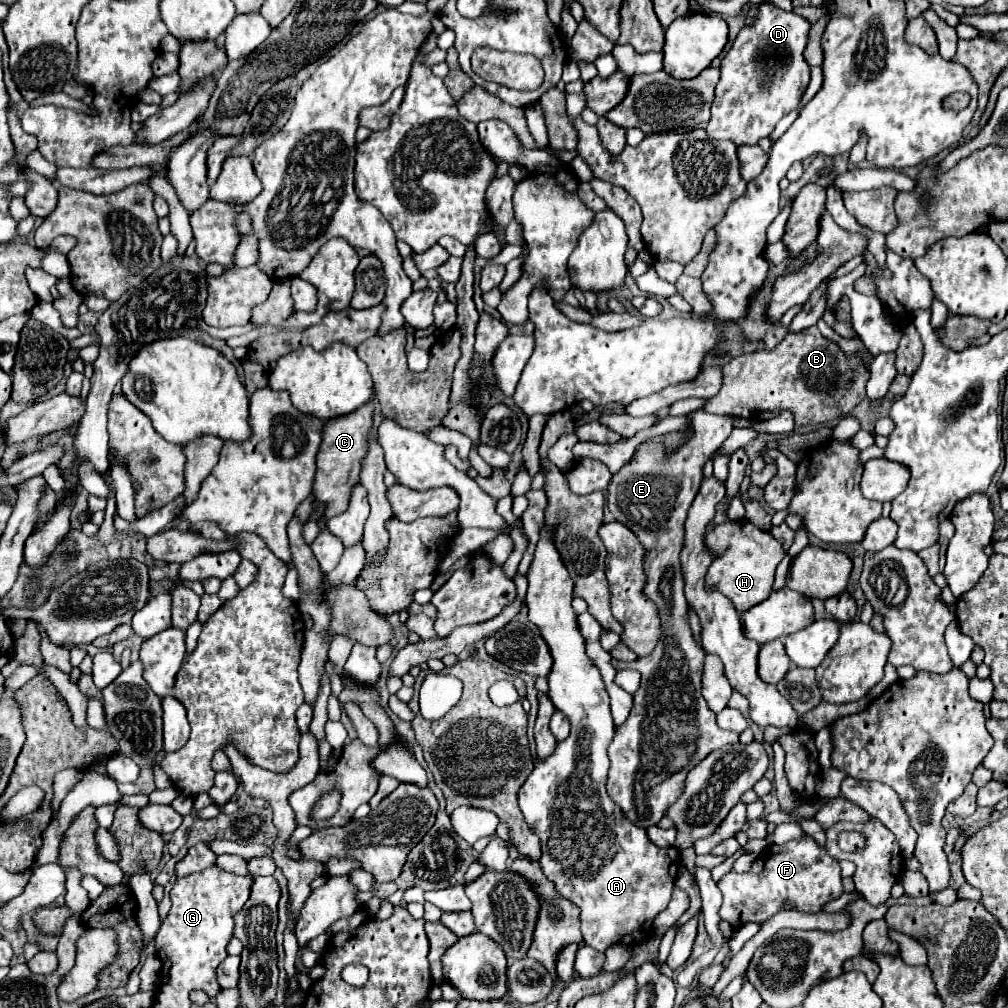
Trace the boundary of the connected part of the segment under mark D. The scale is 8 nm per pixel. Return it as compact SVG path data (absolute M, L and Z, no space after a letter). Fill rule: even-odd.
M769 2L759 4L759 12L755 16L753 26L741 28L731 50L725 54L721 62L721 80L715 88L715 102L711 106L711 120L707 126L707 134L717 140L731 140L733 144L757 144L761 138L769 136L775 124L795 110L809 86L809 66L805 62L805 46L809 40L811 22L795 12L785 12Z

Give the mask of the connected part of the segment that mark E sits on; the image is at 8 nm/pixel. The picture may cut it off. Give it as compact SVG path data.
M696 410L692 413L693 438L685 442L681 448L667 452L661 444L641 444L637 448L637 454L633 460L623 466L609 484L607 490L607 506L615 520L631 528L635 536L639 536L639 542L645 548L643 556L643 570L647 572L647 584L643 586L643 596L651 598L655 606L659 608L659 618L663 622L663 640L655 646L655 650L649 656L637 658L635 662L629 662L625 668L635 668L641 672L641 686L633 694L633 710L629 712L629 718L617 728L615 738L609 746L609 780L607 780L607 792L609 796L623 808L623 814L641 828L649 828L651 824L659 824L659 820L667 814L667 808L679 800L679 792L683 792L683 784L687 780L687 772L695 768L709 752L723 748L727 744L735 744L739 740L739 734L721 730L715 722L715 714L707 708L705 698L701 696L701 676L703 676L703 662L705 652L699 648L699 644L693 638L691 626L689 626L689 606L683 596L683 578L679 570L679 554L685 544L685 520L687 510L699 490L699 484L703 480L703 466L711 458L711 454L723 444L723 440L729 438L733 430L735 416L715 416Z

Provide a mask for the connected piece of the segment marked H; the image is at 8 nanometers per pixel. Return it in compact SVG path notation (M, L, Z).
M729 520L713 528L705 536L705 544L709 552L713 552L713 562L705 576L707 590L711 592L715 590L727 596L739 614L759 604L761 600L767 600L767 596L773 592L775 568L785 558L785 550L779 548L779 542L769 532L759 530L747 520L739 522Z

